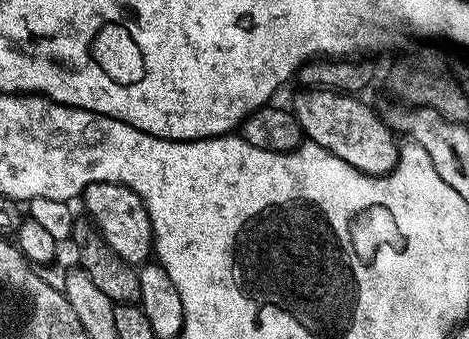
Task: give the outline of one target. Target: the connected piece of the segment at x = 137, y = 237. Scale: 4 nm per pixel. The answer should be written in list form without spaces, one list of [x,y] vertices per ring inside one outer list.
[[[91,182],[80,195],[80,203],[90,213],[89,221],[101,238],[129,266],[141,268],[151,261],[154,254],[154,229],[142,197],[119,182]]]

